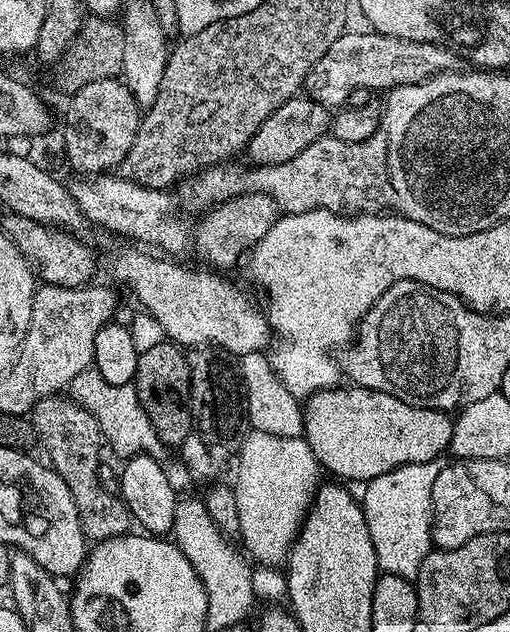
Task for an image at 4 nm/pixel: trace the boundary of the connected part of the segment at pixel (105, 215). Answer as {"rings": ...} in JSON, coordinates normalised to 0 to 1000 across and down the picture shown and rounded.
{"rings":[[[184,277],[175,283],[145,283],[133,297],[163,345],[216,369],[233,369],[239,375],[257,375],[263,381],[280,381],[286,388],[304,388],[325,403],[349,403],[376,388],[376,362],[365,358],[361,345],[349,339],[351,326],[331,304],[316,299],[286,299],[247,286],[235,277]]]}

